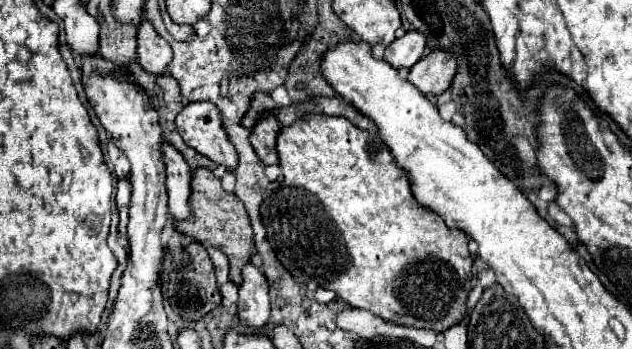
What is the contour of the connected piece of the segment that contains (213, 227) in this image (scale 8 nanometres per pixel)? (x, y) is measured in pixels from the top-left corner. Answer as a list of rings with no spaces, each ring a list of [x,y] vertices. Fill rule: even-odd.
[[[198,167],[192,171],[192,195],[190,195],[190,217],[184,221],[176,221],[178,231],[182,231],[186,237],[204,243],[208,247],[216,247],[222,253],[228,255],[230,259],[230,281],[236,285],[242,281],[240,279],[240,269],[242,265],[250,259],[254,251],[252,243],[252,227],[248,213],[242,205],[242,201],[236,195],[230,195],[222,189],[220,179],[206,167]]]

